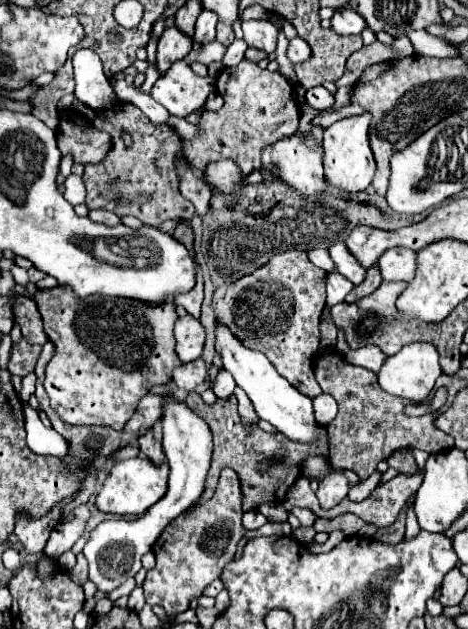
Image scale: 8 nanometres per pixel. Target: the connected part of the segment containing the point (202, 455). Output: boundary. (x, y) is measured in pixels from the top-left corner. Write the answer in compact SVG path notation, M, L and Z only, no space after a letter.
M167 395L167 403L163 407L163 451L169 463L169 491L165 497L155 503L145 515L131 519L131 521L103 521L91 531L91 539L85 545L85 557L89 561L89 579L97 585L99 591L109 593L123 585L127 579L135 577L141 569L141 557L151 551L157 537L163 529L179 517L185 509L199 501L205 491L205 479L211 465L211 451L213 451L213 435L207 429L207 423L181 401L175 401Z

